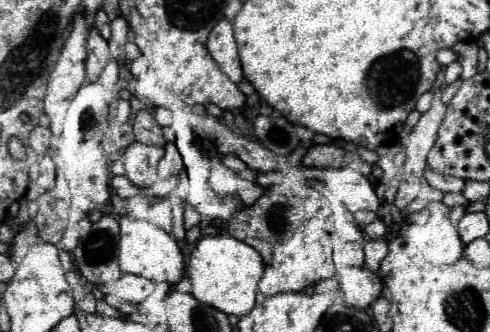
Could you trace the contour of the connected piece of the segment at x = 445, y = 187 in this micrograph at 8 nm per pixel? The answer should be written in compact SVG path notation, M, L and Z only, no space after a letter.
M426 171L426 181L428 185L432 185L434 189L440 189L444 193L462 193L464 189L464 181L458 177L450 177L450 175L438 175L436 171Z

